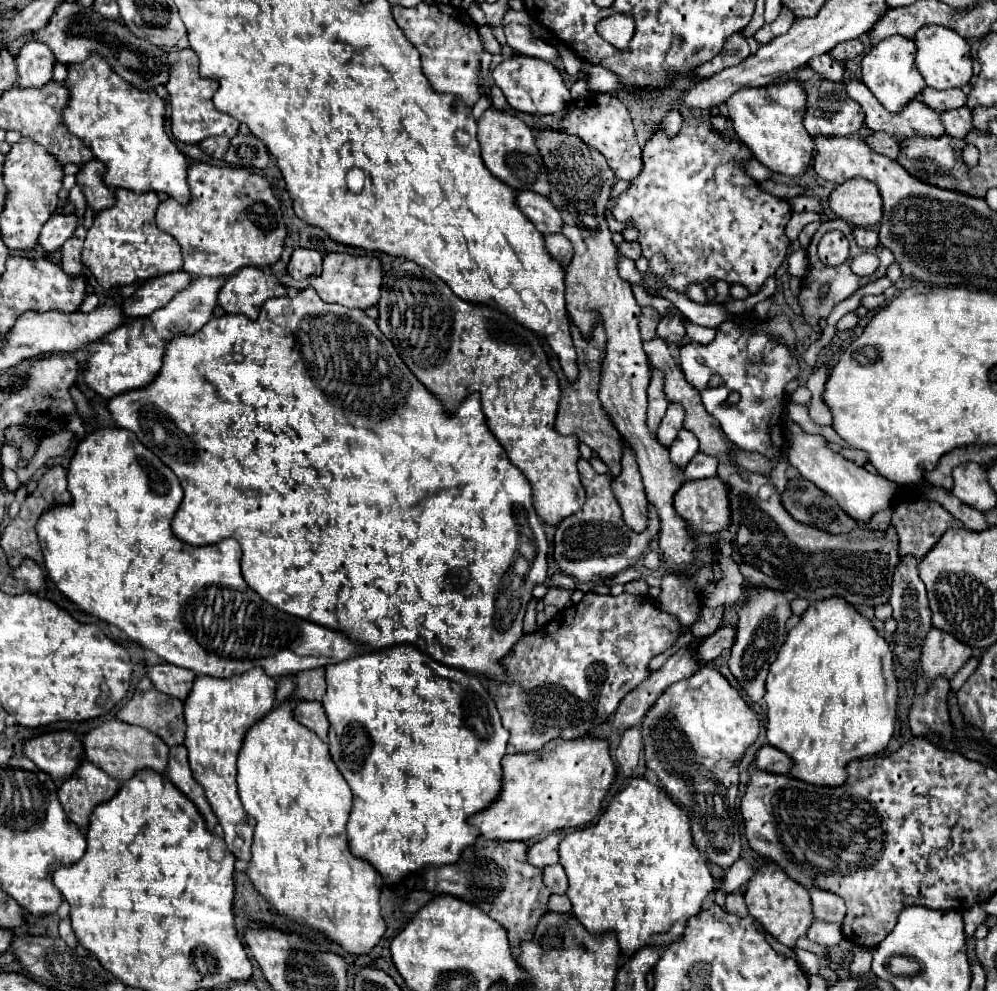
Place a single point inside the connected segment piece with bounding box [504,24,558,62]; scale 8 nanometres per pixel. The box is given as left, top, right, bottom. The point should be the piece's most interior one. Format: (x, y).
(520, 38)

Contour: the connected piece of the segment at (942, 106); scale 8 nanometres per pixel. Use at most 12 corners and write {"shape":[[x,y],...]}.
{"shape":[[926,88],[920,100],[936,112],[962,108],[960,88],[934,92]]}

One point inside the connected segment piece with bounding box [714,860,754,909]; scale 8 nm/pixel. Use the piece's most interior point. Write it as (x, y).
(740, 873)

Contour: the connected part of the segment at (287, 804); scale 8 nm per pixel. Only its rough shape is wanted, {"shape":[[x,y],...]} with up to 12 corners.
{"shape":[[290,700],[248,730],[246,876],[286,922],[368,954],[352,792]]}

